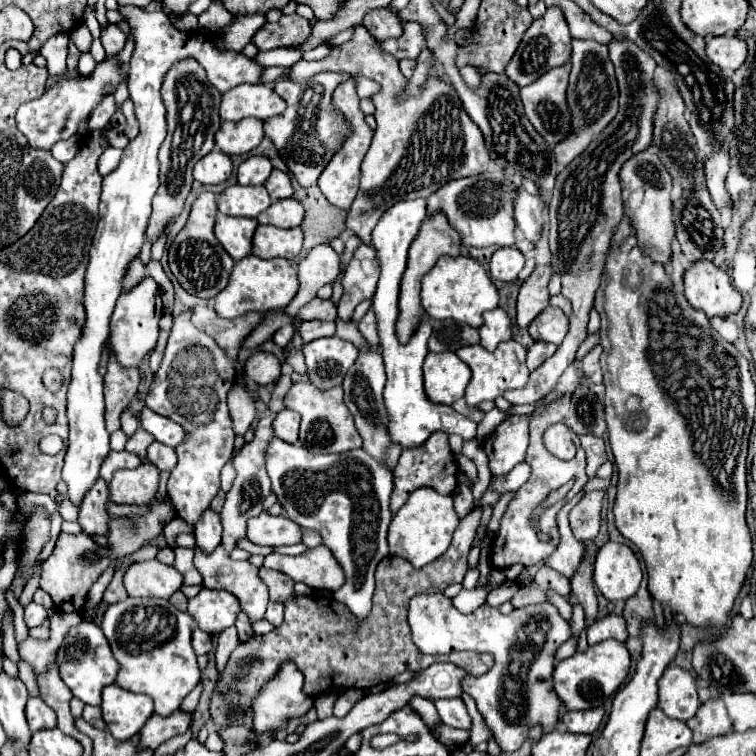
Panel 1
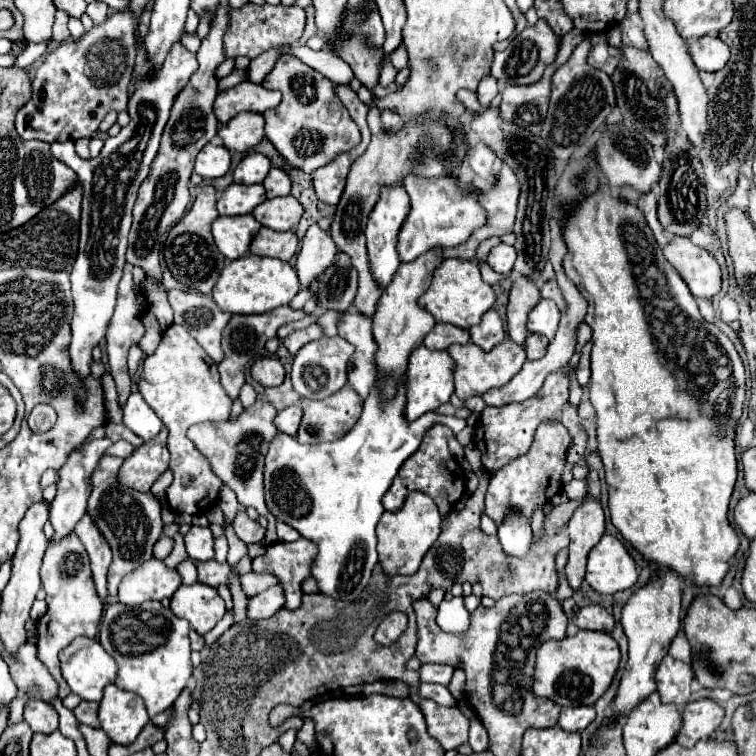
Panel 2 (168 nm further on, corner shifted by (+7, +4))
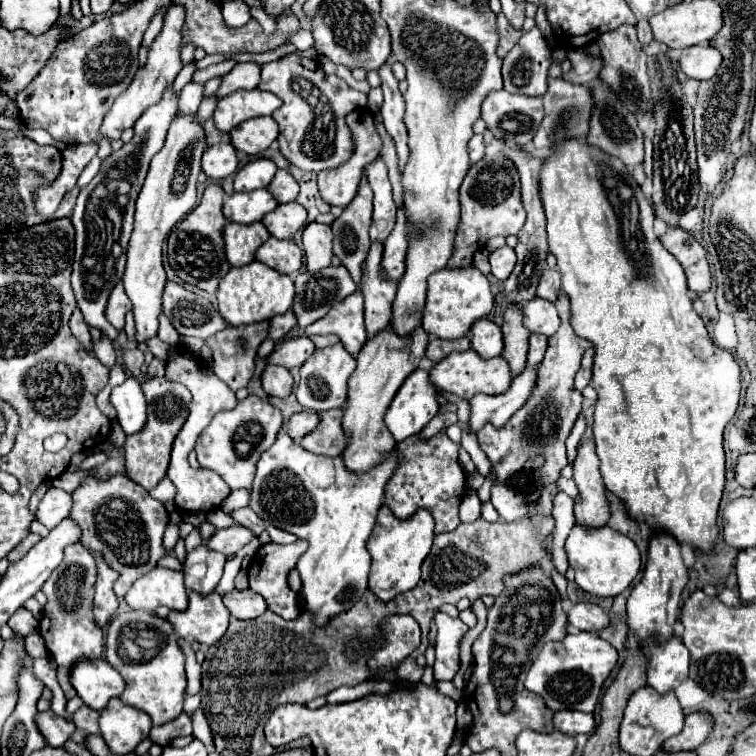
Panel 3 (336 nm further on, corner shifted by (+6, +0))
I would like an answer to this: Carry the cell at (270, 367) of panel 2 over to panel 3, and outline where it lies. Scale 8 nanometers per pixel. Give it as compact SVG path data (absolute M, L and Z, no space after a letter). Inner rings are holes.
M266 366L260 380L262 380L264 392L270 396L278 396L278 398L290 396L290 392L294 388L294 380L292 380L290 370L282 368L282 366Z

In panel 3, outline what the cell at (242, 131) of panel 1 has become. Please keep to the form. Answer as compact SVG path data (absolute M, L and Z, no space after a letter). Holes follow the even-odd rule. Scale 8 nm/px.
M262 116L242 122L242 126L236 126L230 136L236 150L254 156L264 152L278 138L278 124L272 116Z

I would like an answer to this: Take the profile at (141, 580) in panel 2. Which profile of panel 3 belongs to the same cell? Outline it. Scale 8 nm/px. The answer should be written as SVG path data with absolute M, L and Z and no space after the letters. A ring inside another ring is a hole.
M154 568L134 582L126 594L126 602L132 610L154 610L158 606L184 610L188 606L184 574L166 568Z

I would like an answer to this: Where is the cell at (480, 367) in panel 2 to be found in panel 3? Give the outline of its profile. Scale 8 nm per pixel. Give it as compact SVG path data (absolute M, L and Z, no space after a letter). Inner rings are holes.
M472 348L466 350L466 352L454 352L450 354L446 360L438 362L432 370L430 370L430 382L436 386L436 388L442 388L446 392L452 392L464 400L472 398L474 394L482 392L482 394L490 394L490 396L496 396L496 394L502 394L508 390L510 386L510 368L506 364L504 358L496 356L492 360L484 360L480 358Z

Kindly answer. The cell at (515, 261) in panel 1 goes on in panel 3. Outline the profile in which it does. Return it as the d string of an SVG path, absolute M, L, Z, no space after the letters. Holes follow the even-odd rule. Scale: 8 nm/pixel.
M504 246L504 248L498 248L490 254L490 266L492 266L492 274L498 278L498 280L506 280L512 272L516 264L516 252L510 248L510 246Z

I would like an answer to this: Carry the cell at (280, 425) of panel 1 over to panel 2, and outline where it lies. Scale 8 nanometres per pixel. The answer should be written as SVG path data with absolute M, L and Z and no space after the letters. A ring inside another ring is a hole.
M289 406L285 410L281 410L277 416L275 416L275 426L279 432L285 432L289 436L295 436L297 434L297 428L299 428L299 422L301 422L301 406Z

